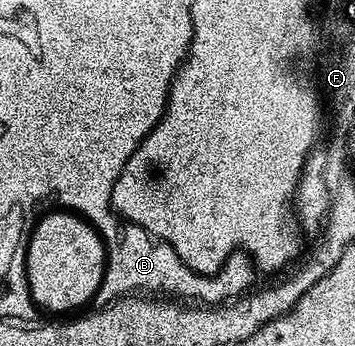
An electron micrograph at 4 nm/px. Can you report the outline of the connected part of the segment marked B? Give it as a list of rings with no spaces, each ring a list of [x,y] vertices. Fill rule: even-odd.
[[[128,225],[126,229],[127,235],[124,236],[123,243],[112,254],[110,251],[109,257],[106,259],[103,268],[103,279],[93,299],[96,307],[110,306],[111,303],[119,301],[120,298],[134,295],[136,292],[146,292],[151,296],[166,296],[171,300],[187,300],[183,298],[192,298],[195,304],[223,304],[239,296],[239,286],[243,286],[243,274],[252,274],[257,270],[254,261],[235,262],[235,266],[228,266],[224,262],[222,270],[214,276],[198,274],[193,268],[185,265],[181,260],[181,256],[177,256],[177,252],[169,243],[160,242],[159,239],[152,238],[140,226]]]

